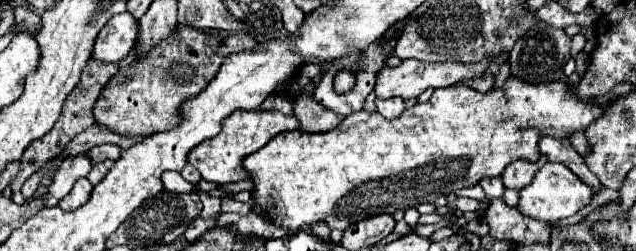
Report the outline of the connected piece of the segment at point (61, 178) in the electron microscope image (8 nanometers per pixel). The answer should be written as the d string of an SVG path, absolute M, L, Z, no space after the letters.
M84 153L78 157L72 157L72 159L64 159L52 177L52 183L48 185L48 191L44 193L44 197L46 197L44 207L54 207L60 199L64 199L70 193L76 179L86 177L90 173L90 169L92 169L92 163Z

